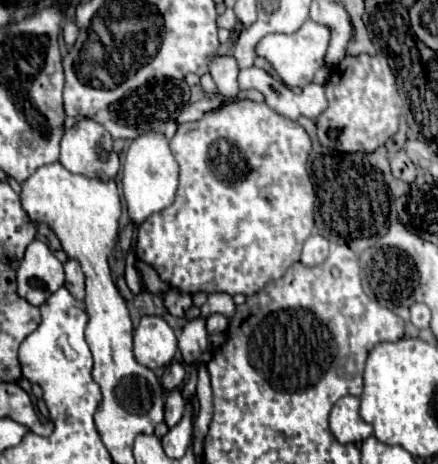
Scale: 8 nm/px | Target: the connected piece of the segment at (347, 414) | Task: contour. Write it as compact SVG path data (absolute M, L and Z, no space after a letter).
M346 395L336 401L330 411L330 431L340 443L360 445L368 435L372 435L372 425L366 423L360 413L360 399L354 395Z

